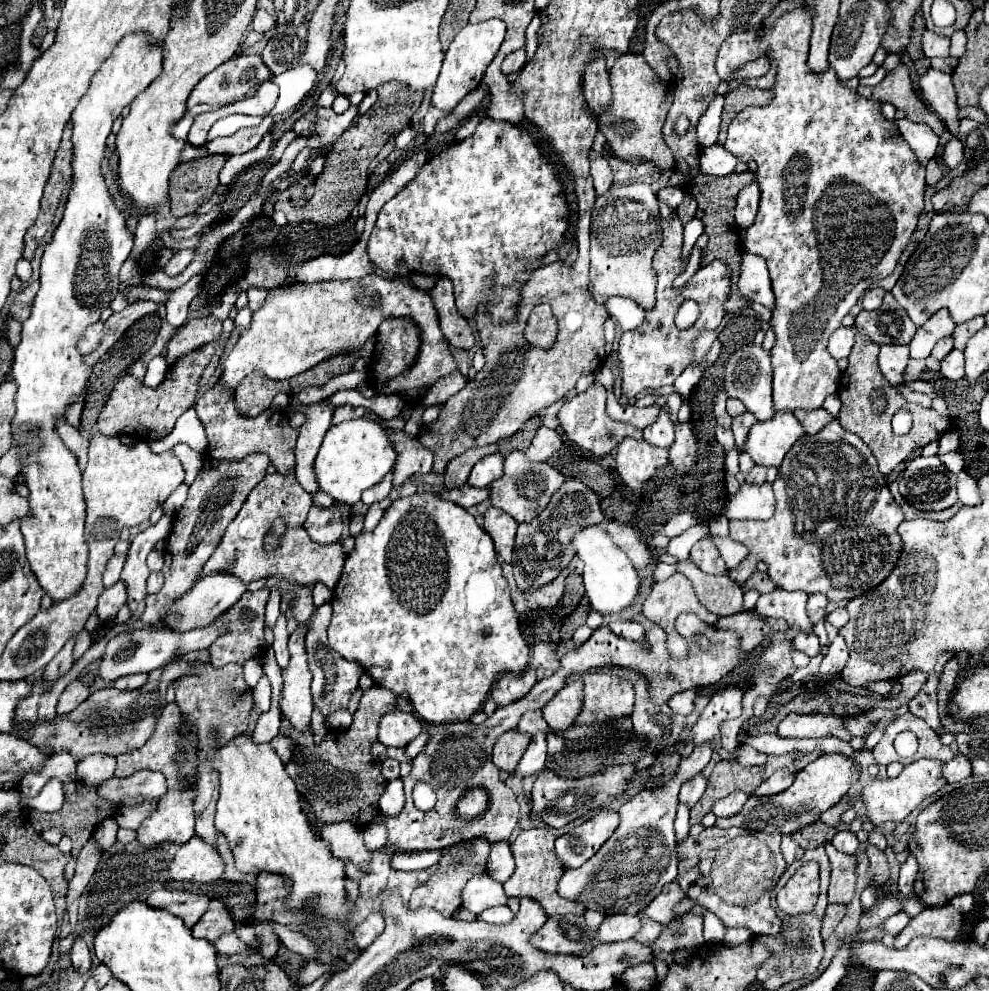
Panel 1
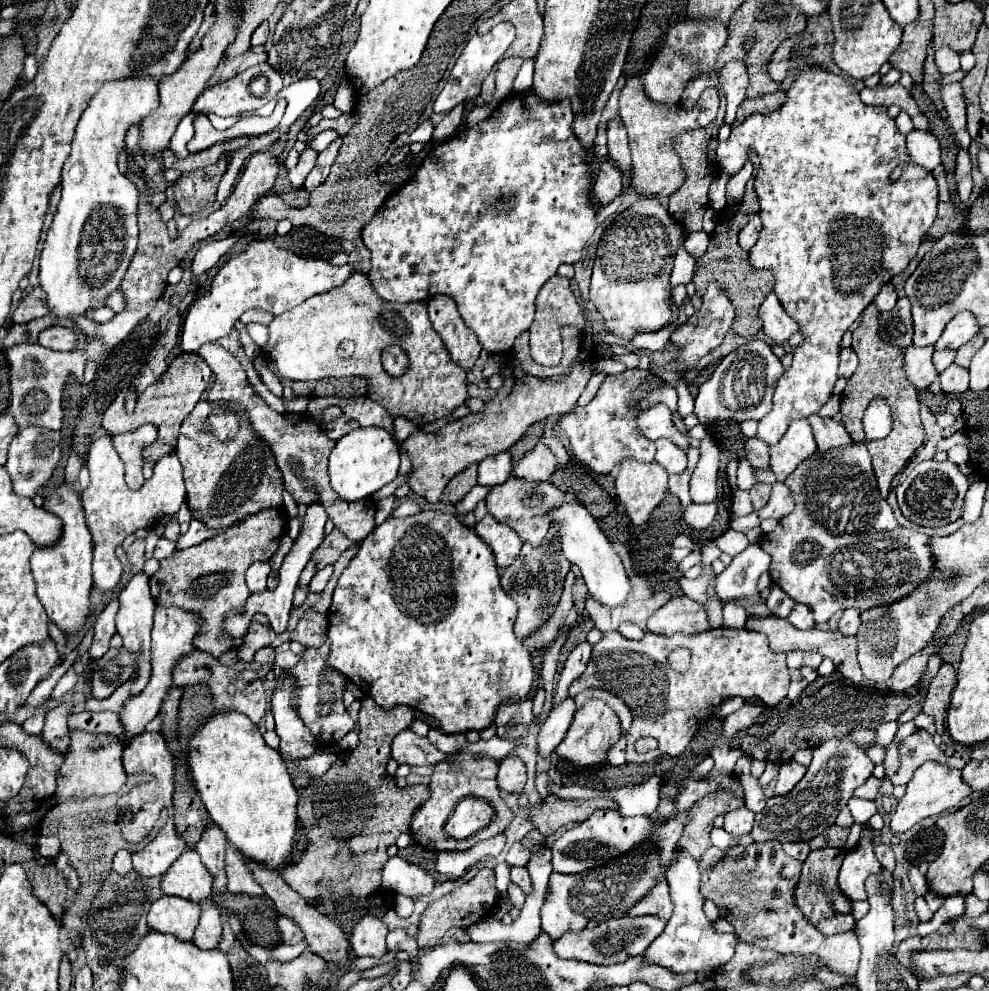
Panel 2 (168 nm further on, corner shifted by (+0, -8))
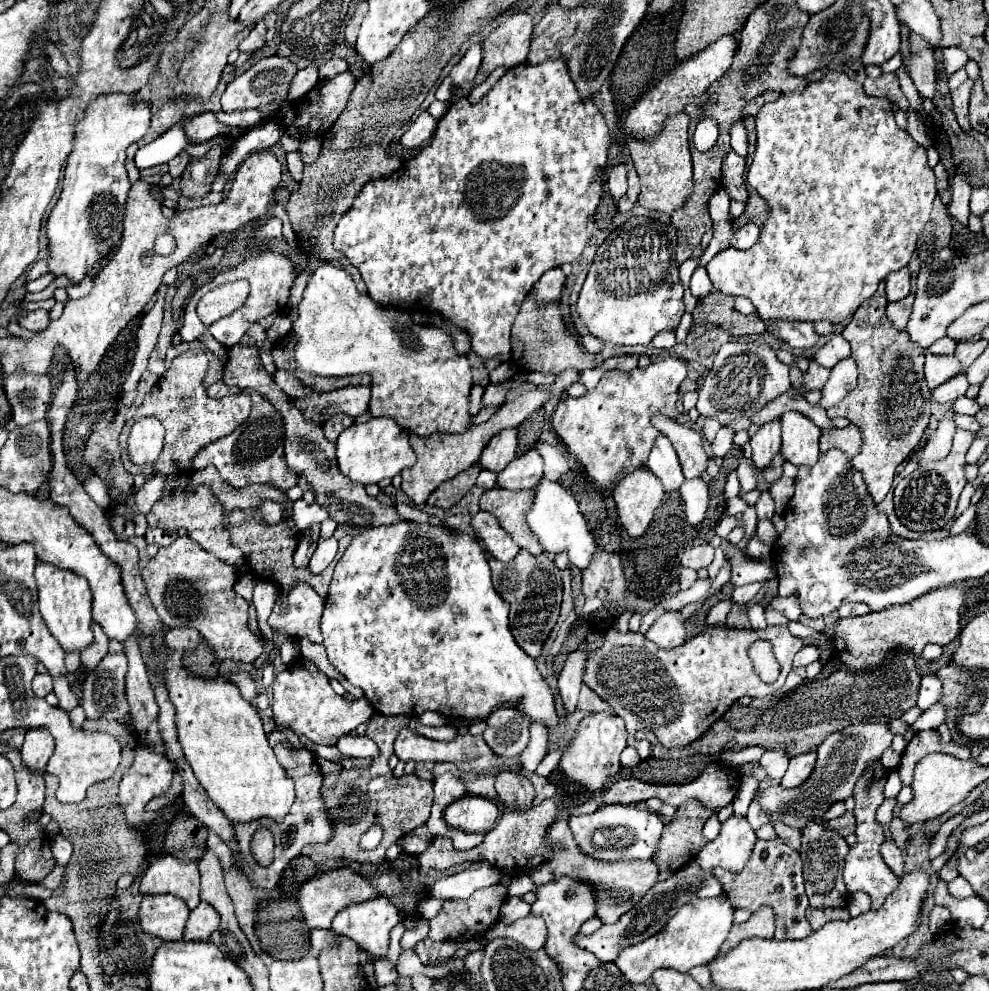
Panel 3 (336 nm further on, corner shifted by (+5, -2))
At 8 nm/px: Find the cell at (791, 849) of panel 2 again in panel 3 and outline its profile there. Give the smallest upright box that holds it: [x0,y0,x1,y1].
[774,821,800,849]

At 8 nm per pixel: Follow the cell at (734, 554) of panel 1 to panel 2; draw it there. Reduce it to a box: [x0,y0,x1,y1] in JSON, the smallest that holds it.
[715,543,769,599]

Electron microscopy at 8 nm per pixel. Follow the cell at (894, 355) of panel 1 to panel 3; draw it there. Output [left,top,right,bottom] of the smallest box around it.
[924,351,964,389]

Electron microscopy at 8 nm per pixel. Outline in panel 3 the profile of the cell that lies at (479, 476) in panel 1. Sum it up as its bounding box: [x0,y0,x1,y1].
[482,429,518,473]

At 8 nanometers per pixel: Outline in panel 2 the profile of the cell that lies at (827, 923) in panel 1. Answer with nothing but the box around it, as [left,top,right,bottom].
[817,913,855,935]

